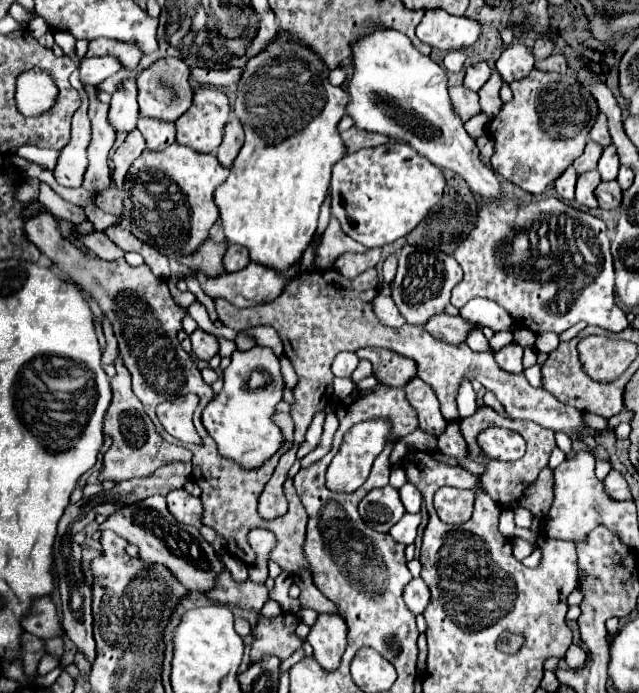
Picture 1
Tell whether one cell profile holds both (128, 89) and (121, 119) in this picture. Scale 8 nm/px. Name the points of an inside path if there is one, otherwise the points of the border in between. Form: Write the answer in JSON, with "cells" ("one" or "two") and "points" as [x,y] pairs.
{"cells":"one","points":[[127,104]]}

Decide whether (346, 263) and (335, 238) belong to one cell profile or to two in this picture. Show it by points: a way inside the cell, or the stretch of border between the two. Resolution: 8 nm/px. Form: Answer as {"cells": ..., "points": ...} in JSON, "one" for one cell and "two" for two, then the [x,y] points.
{"cells":"two","points":[[333,268],[335,260],[337,260],[337,258],[339,258],[341,254],[363,254],[365,252],[368,252],[370,249]]}

